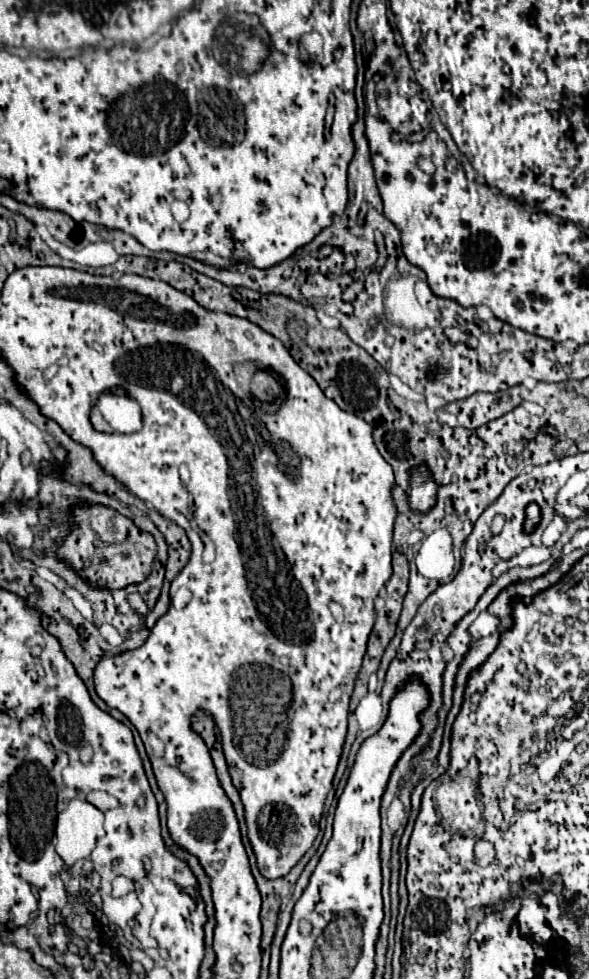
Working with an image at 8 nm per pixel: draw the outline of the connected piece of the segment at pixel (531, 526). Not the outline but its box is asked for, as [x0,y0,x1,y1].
[524,503,542,533]

